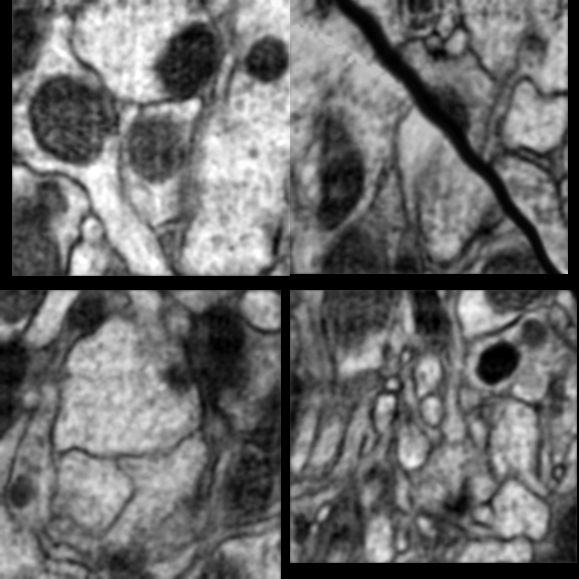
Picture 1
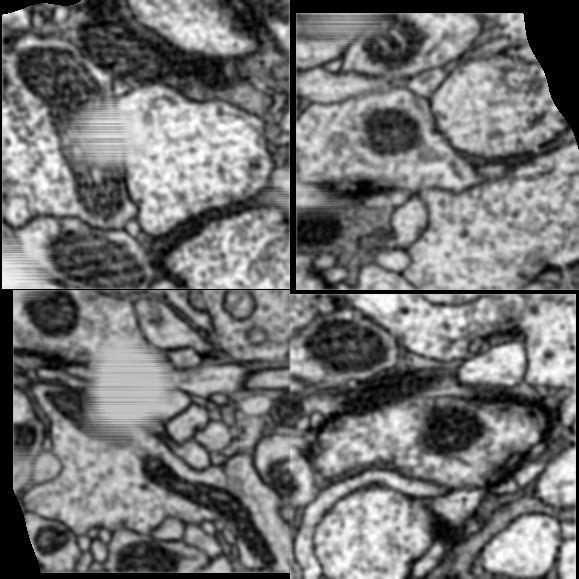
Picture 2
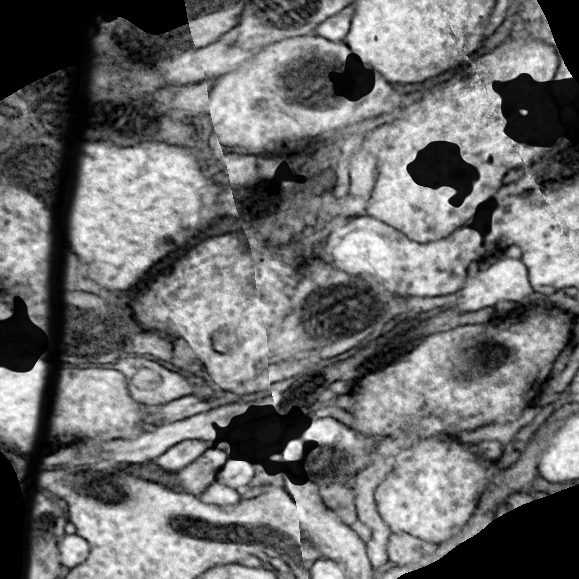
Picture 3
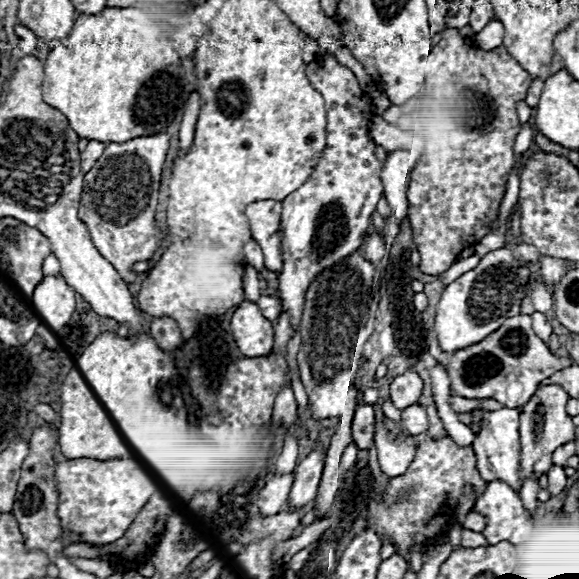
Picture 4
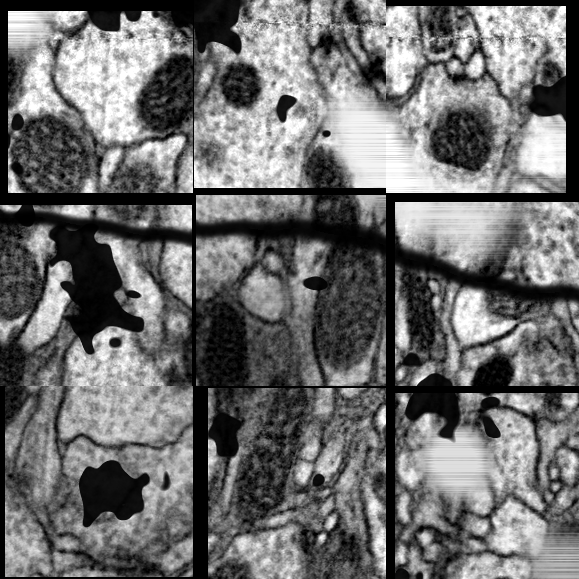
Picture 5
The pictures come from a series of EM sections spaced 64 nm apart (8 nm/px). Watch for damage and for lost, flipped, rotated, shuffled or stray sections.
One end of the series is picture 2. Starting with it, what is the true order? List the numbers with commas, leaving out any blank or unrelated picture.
2, 3, 4, 1, 5

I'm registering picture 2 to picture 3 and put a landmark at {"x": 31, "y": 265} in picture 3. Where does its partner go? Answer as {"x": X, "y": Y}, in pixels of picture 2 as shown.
{"x": 25, "y": 166}

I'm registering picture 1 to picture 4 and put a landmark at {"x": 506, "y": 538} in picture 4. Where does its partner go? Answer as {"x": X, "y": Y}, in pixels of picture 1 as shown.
{"x": 522, "y": 532}

